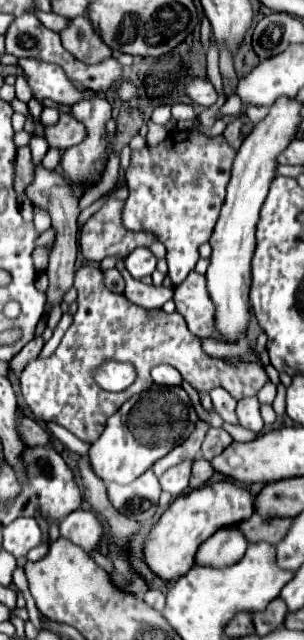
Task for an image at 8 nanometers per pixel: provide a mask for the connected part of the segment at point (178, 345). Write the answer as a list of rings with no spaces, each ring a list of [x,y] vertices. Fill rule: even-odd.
[[[80,267],[74,277],[74,287],[78,289],[78,311],[74,315],[74,323],[68,327],[58,349],[50,357],[32,359],[20,375],[22,399],[36,421],[58,423],[84,443],[94,443],[104,431],[106,419],[132,395],[148,389],[152,385],[150,369],[164,361],[176,367],[194,389],[208,393],[212,387],[224,387],[236,401],[254,397],[268,381],[264,367],[258,363],[234,367],[224,359],[204,353],[200,339],[188,331],[184,317],[176,311],[170,315],[162,309],[148,311],[134,305],[124,295],[108,291],[102,283],[102,271],[96,267]],[[108,359],[130,361],[136,365],[138,377],[134,385],[120,393],[108,393],[96,387],[92,371]]]

